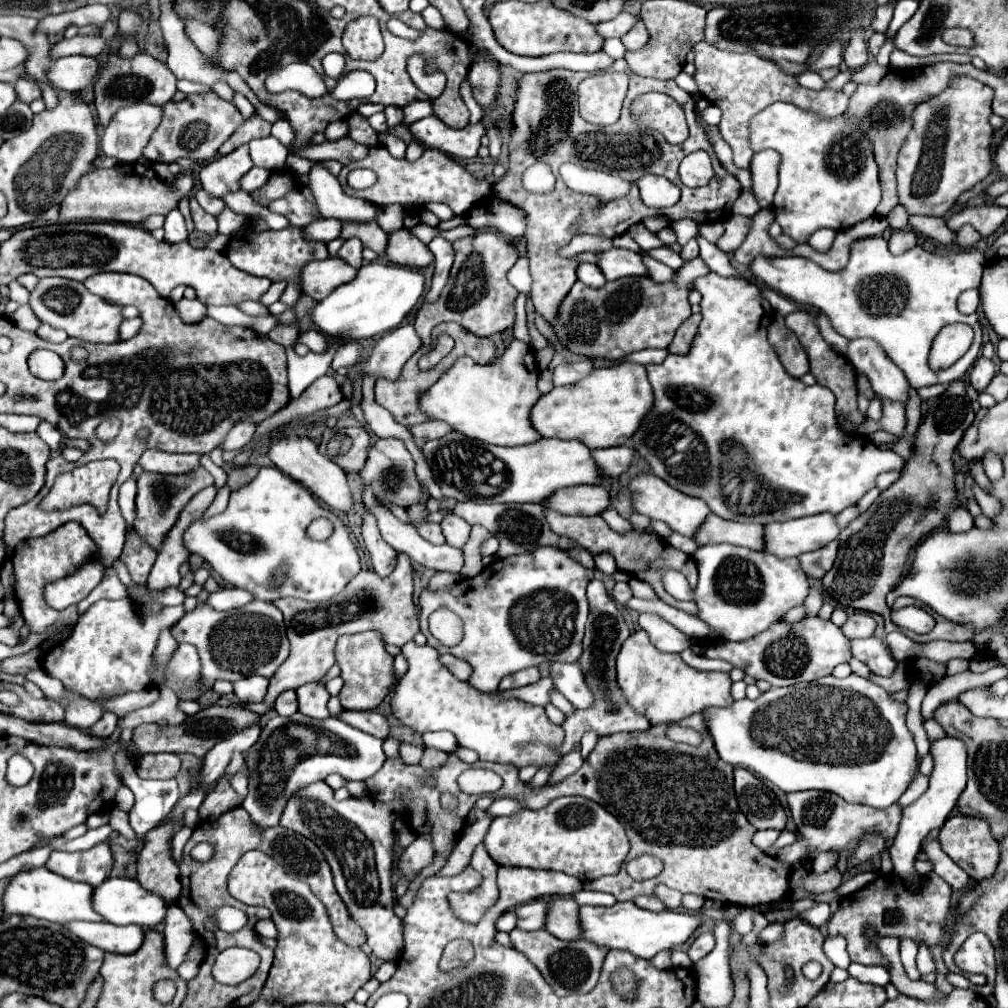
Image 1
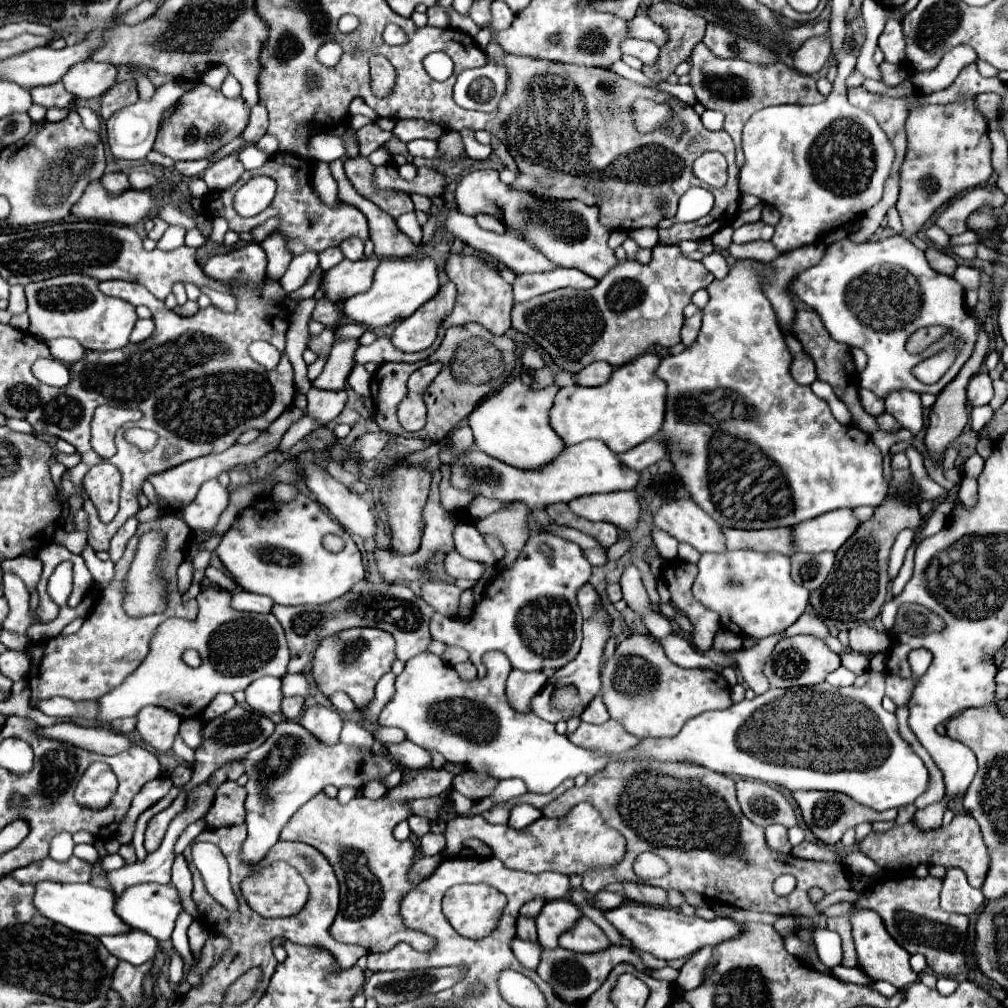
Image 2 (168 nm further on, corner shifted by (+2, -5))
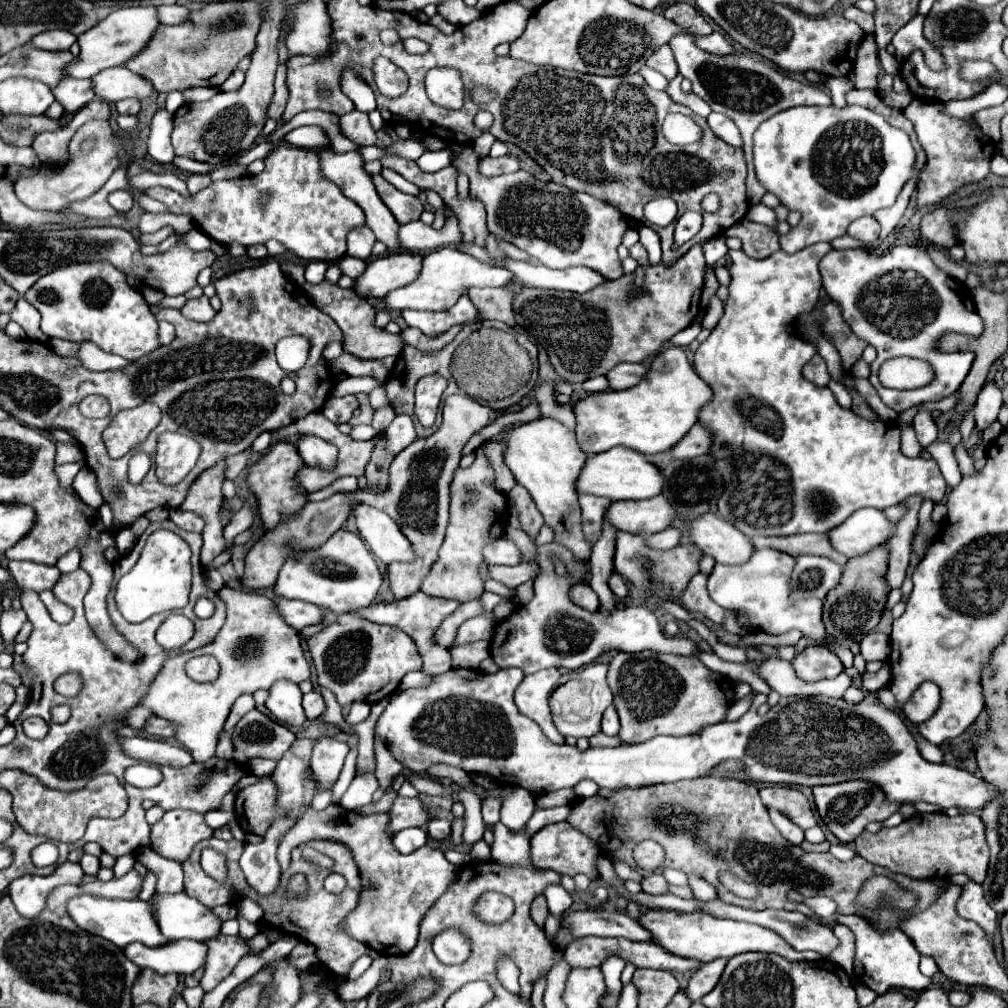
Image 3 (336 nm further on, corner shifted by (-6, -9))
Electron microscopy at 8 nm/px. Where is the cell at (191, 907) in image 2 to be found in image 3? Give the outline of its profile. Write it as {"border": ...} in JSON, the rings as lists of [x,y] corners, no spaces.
{"border":[[[215,936],[205,942],[207,944],[207,964],[205,974],[201,978],[203,990],[215,988],[241,960],[241,956],[249,954],[249,948],[241,936]]]}

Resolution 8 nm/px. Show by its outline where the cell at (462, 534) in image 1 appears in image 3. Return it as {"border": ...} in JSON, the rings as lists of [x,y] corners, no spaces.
{"border":[[[499,538],[499,540],[493,540],[491,544],[487,544],[483,548],[483,558],[487,564],[503,564],[503,566],[515,566],[519,564],[519,550],[515,548],[513,542],[505,540],[505,538]]]}

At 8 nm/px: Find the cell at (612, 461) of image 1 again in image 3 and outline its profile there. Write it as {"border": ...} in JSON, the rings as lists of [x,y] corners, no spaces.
{"border":[[[695,424],[691,432],[687,432],[687,436],[683,436],[683,440],[675,444],[675,448],[671,448],[667,454],[675,460],[689,460],[695,456],[703,456],[709,450],[709,446],[711,434],[701,424]]]}

